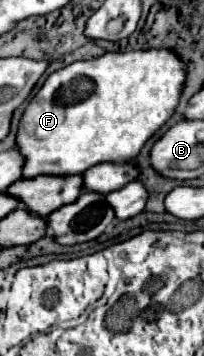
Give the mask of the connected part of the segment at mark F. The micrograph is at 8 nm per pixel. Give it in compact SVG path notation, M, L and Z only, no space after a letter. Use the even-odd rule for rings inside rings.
M165 49L105 53L91 61L71 63L47 77L43 87L25 107L17 129L17 151L23 155L25 165L21 179L39 175L81 175L99 163L127 163L133 159L145 141L173 115L181 83L185 81L185 63L177 61L175 53Z

